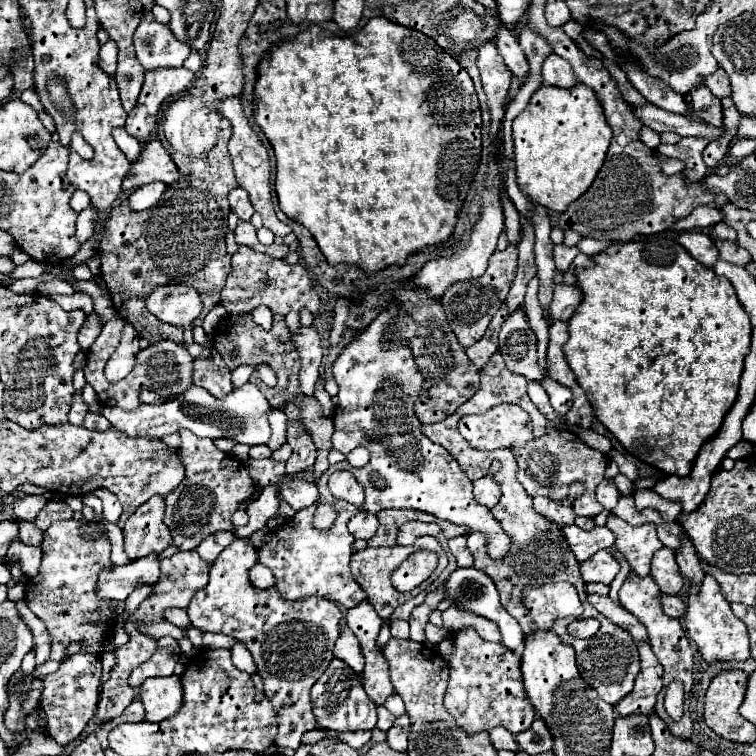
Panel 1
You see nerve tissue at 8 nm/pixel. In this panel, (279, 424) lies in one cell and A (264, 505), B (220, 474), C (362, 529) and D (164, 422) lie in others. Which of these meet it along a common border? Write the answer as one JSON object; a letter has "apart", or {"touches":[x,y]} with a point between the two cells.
{"A":"apart","B":"apart","C":"apart","D":{"touches":[269,425]}}

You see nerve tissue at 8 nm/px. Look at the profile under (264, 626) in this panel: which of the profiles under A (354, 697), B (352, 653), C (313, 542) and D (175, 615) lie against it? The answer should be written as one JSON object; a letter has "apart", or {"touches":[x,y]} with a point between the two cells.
{"A":{"touches":[310,693]},"B":{"touches":[336,640]},"C":{"touches":[305,598]},"D":{"touches":[188,617]}}

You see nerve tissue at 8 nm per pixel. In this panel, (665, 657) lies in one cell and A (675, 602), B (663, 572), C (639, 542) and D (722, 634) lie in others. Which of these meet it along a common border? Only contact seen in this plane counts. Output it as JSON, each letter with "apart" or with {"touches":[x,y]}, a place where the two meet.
{"A":{"touches":[663,610]},"B":{"touches":[655,582]},"C":{"touches":[638,575]},"D":{"touches":[686,634]}}

